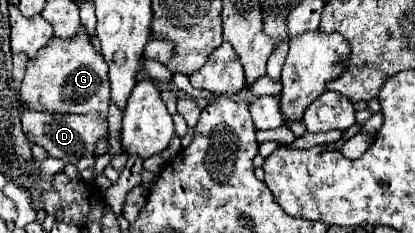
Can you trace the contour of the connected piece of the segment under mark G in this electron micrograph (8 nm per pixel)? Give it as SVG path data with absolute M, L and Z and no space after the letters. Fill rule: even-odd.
M81 26L77 40L51 38L33 60L27 62L27 72L21 82L21 104L29 110L49 114L89 114L99 112L103 118L109 108L109 76L101 54L97 54L89 42L85 28Z

